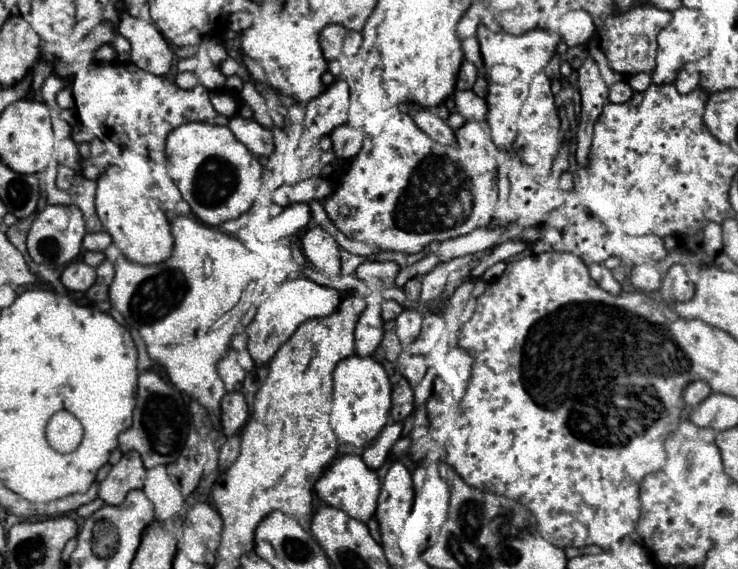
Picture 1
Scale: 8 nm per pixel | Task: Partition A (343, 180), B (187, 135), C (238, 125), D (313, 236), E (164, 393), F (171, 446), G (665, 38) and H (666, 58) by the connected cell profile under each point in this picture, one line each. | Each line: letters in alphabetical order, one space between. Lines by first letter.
A
B
C
D
E F
G H

